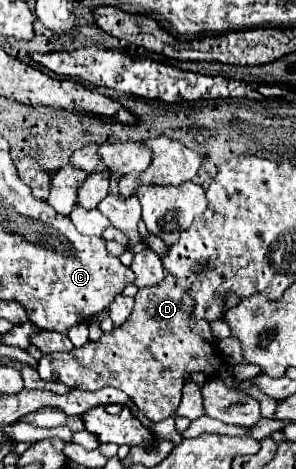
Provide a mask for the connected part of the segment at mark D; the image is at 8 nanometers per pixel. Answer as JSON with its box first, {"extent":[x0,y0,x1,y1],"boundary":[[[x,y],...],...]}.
{"extent":[37,276,219,422],"boundary":[[[167,276],[159,286],[153,288],[141,288],[135,296],[135,308],[129,320],[113,328],[111,334],[103,334],[97,342],[87,342],[81,348],[73,348],[71,352],[55,352],[49,356],[43,356],[39,360],[37,372],[43,380],[57,380],[63,384],[69,384],[71,388],[79,390],[101,390],[105,386],[113,386],[123,390],[129,398],[135,400],[139,410],[151,420],[161,422],[175,414],[179,406],[179,394],[183,378],[191,372],[205,372],[207,376],[215,376],[219,370],[219,354],[217,354],[217,340],[213,338],[209,330],[209,322],[193,322],[189,320],[189,314],[193,310],[193,300],[187,296],[187,288],[175,282],[173,276]]]}

